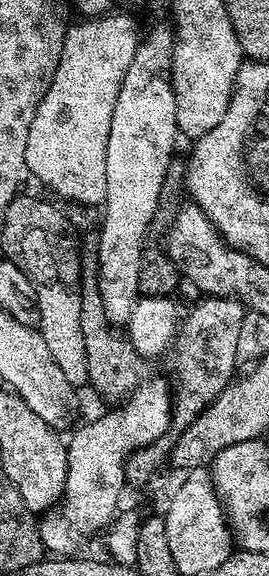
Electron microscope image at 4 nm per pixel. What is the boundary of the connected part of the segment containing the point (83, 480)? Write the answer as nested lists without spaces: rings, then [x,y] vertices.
[[[147,378],[125,400],[123,408],[114,408],[83,428],[75,427],[74,437],[66,444],[66,491],[62,493],[60,507],[45,513],[40,520],[42,545],[55,557],[70,558],[81,553],[78,551],[85,546],[86,536],[96,535],[118,516],[122,491],[128,488],[126,460],[130,453],[159,440],[170,428],[174,401],[167,381],[165,384]]]

